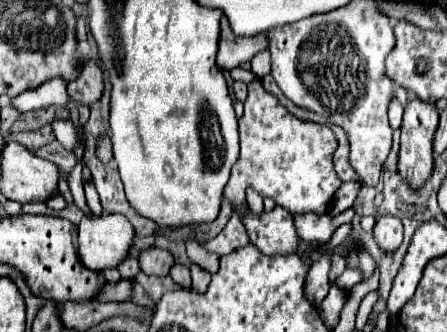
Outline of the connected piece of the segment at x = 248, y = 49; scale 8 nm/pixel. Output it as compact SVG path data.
M221 17L221 39L217 53L217 65L221 69L239 67L243 61L251 61L259 51L265 49L267 49L267 35L253 35L253 37L231 35L227 17Z

